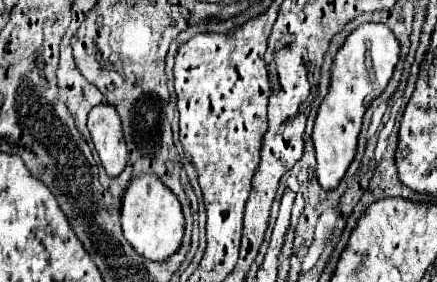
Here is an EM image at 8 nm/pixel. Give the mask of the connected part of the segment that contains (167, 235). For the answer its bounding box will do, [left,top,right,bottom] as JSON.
[121,175,183,261]

